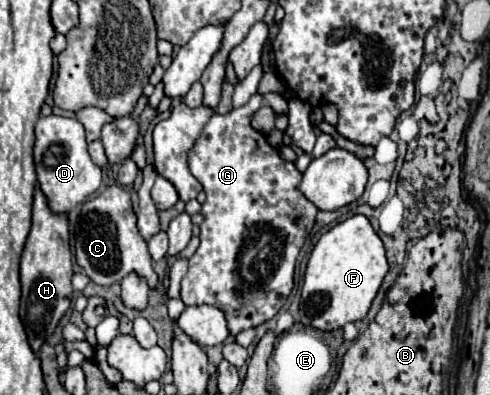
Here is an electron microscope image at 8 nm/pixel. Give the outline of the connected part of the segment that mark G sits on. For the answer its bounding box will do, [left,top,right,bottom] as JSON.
[181,94,317,336]

